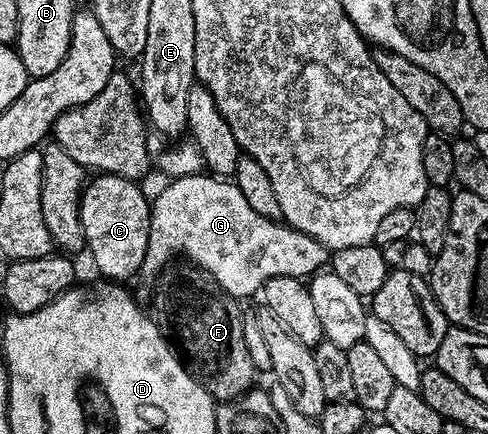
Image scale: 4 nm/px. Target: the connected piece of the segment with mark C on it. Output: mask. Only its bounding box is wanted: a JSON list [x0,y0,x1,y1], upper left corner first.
[80,173,152,283]

